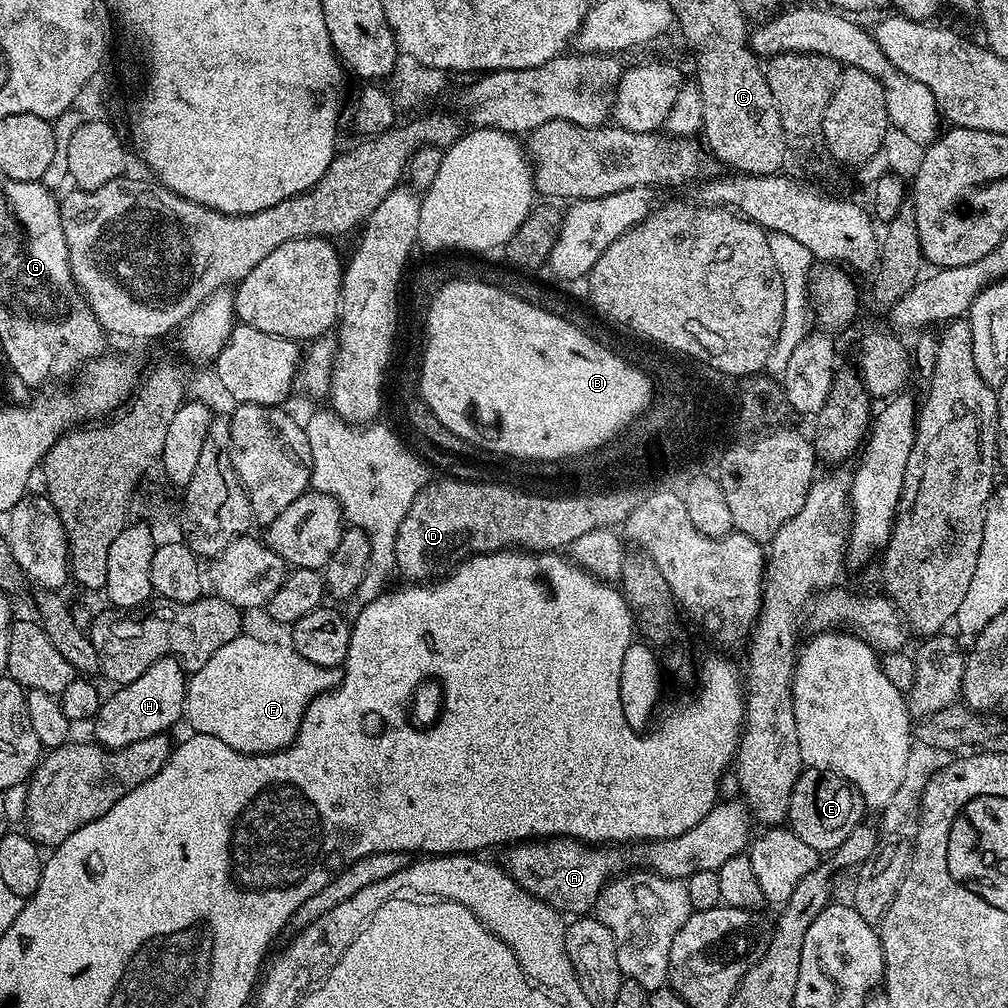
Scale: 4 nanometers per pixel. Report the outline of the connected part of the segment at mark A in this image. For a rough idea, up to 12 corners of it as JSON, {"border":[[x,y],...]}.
{"border":[[743,799],[669,840],[623,848],[541,838],[502,867],[557,912],[588,914],[603,888],[647,866],[685,881],[749,847]]}

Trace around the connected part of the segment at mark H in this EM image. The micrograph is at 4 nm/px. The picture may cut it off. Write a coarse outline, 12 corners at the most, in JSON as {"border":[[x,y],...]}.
{"border":[[164,656],[115,689],[91,725],[119,750],[184,716],[188,676]]}

